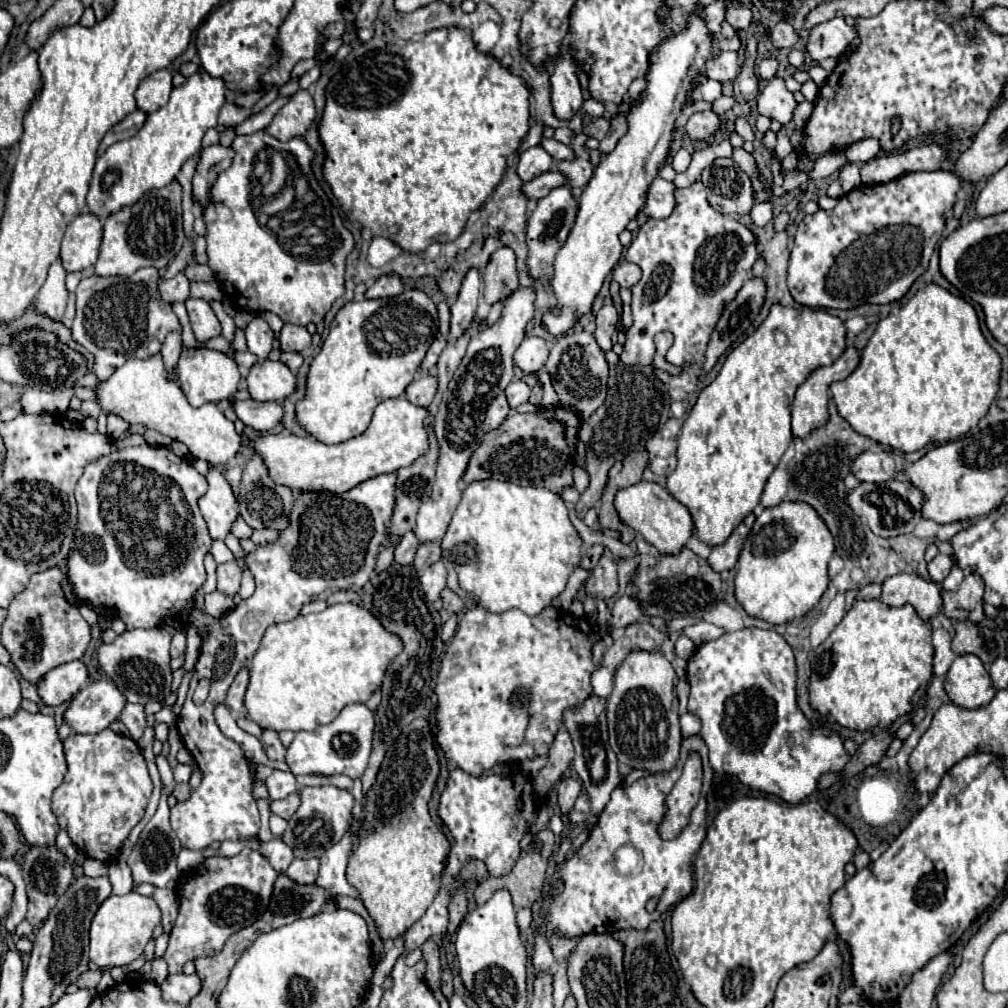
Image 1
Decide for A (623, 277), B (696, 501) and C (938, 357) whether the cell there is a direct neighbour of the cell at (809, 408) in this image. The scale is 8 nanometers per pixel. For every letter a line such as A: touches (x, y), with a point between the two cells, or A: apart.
A: apart
B: touches (804, 381)
C: touches (845, 377)

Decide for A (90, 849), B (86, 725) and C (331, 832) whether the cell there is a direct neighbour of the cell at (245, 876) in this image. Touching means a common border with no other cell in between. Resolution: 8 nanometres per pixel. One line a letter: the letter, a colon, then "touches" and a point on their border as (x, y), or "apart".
A: apart
B: apart
C: apart

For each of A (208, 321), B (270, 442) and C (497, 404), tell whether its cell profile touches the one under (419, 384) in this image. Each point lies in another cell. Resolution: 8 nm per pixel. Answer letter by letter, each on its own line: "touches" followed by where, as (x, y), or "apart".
A: apart
B: touches (414, 403)
C: apart

